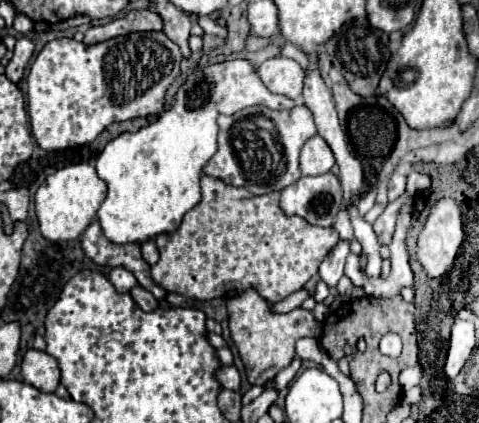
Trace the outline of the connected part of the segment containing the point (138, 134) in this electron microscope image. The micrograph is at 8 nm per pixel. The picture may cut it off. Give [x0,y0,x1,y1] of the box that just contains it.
[95,59,295,245]

